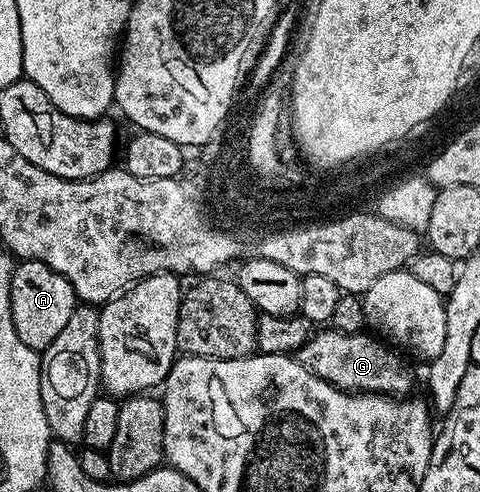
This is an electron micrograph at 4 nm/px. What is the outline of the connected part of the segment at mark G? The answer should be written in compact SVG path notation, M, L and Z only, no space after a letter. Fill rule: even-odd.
M314 331L309 340L295 352L295 359L304 368L311 370L311 374L342 388L344 392L379 392L394 398L405 398L412 393L409 391L413 388L413 376L388 343L380 339L371 340L364 331L328 331Z

